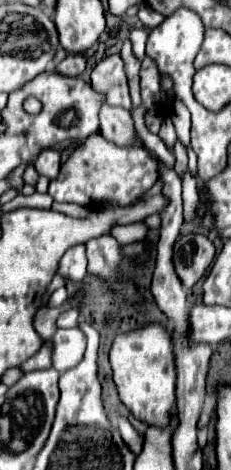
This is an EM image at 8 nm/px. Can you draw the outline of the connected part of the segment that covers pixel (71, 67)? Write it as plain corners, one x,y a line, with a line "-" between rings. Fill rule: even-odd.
69,53
59,65
57,65
57,71
61,75
69,75
69,77
77,77
85,71
87,67
87,57
83,53

